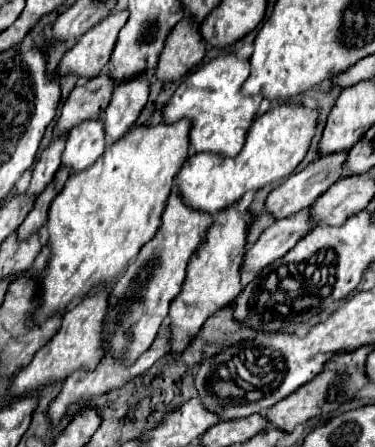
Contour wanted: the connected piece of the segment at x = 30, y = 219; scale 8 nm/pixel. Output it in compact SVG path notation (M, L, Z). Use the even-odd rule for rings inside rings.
M58 168L58 172L56 172L56 176L54 176L54 180L46 186L46 190L36 198L36 202L34 202L34 208L28 212L28 216L24 218L24 222L20 224L20 228L18 228L18 238L28 238L32 232L38 232L38 228L40 226L44 226L46 224L46 220L48 220L48 208L50 208L50 204L52 204L52 200L58 196L58 192L60 192L60 188L64 186L64 182L68 180L68 176L70 176L70 168Z

